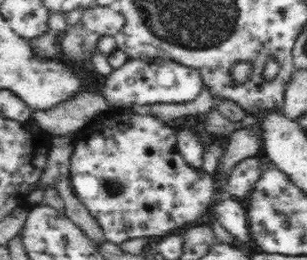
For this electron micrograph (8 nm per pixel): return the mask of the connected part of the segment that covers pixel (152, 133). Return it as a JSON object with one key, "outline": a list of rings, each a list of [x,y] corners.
{"outline":[[[130,110],[123,111],[125,124],[117,124],[111,136],[107,136],[105,132],[79,133],[70,163],[70,184],[75,197],[97,219],[105,238],[119,244],[137,237],[164,237],[175,228],[181,228],[195,220],[205,220],[213,196],[217,194],[214,174],[190,166],[180,154],[177,128],[154,116],[133,115],[129,120],[130,113]]]}

